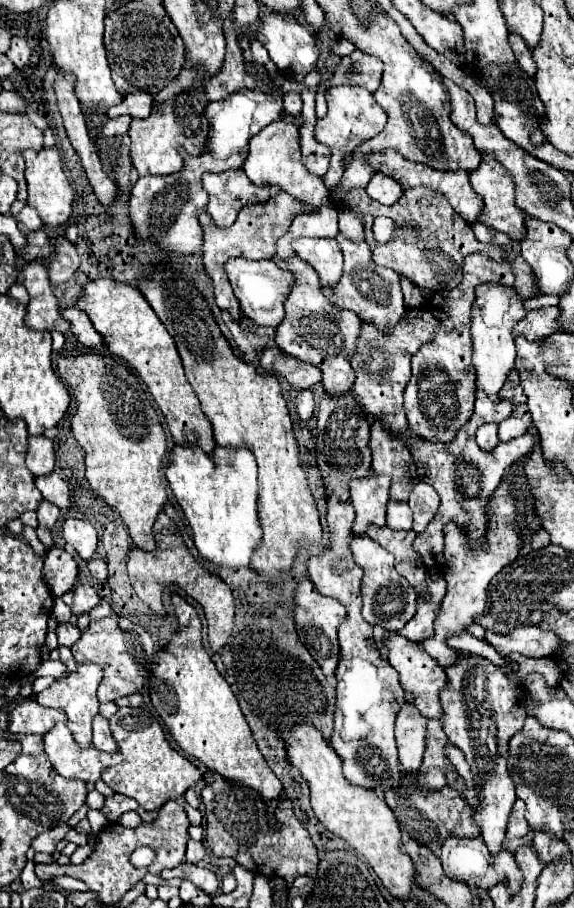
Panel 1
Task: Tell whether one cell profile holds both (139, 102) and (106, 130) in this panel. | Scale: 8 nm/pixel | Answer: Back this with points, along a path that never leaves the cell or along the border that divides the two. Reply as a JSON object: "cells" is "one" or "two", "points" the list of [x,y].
{"cells":"two","points":[[109,118],[114,119],[124,115],[129,115],[133,118]]}

